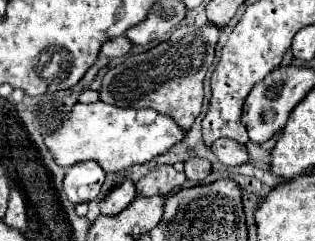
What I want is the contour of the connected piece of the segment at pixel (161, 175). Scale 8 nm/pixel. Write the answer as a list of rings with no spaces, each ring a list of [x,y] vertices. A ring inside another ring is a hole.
[[[163,165],[157,171],[143,177],[141,181],[137,181],[135,187],[137,187],[139,195],[149,195],[151,197],[151,195],[163,195],[163,193],[167,195],[167,193],[171,193],[171,189],[175,189],[183,183],[185,183],[183,173],[175,171],[169,165]]]

